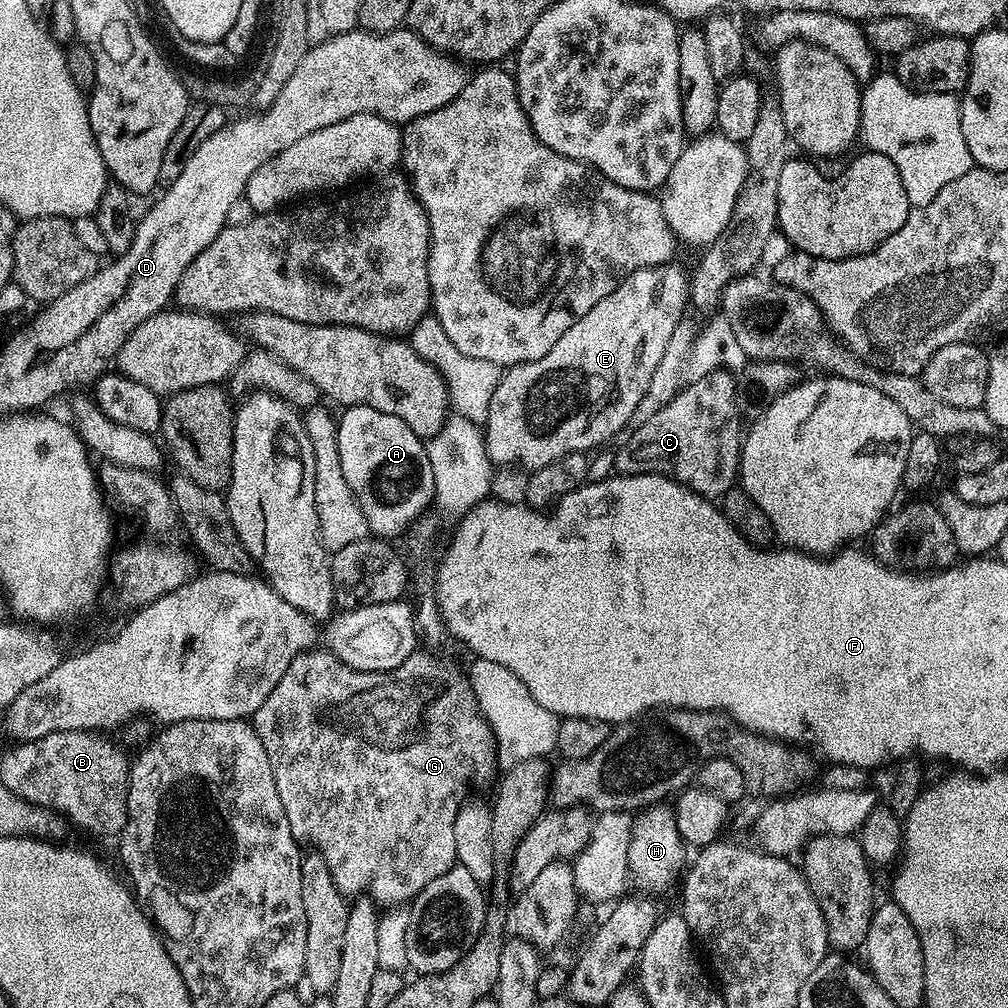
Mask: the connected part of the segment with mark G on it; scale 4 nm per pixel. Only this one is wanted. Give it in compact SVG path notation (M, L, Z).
M318 651L297 654L290 666L286 666L286 674L278 678L278 686L274 686L270 694L266 694L266 702L262 702L262 706L258 706L256 713L250 717L250 723L258 738L262 738L266 758L270 758L270 770L278 786L278 798L282 798L282 810L286 810L286 822L290 822L294 838L305 845L312 844L308 846L319 852L328 863L328 869L340 893L345 898L355 898L367 893L380 906L405 905L415 900L425 886L438 878L438 874L446 874L446 870L450 870L457 863L454 850L454 818L458 818L458 810L469 795L468 787L472 780L488 780L492 771L497 771L495 734L476 703L469 677L463 671L460 673L454 665L447 664L428 652L413 651L396 669L374 673L352 669L332 651Z

